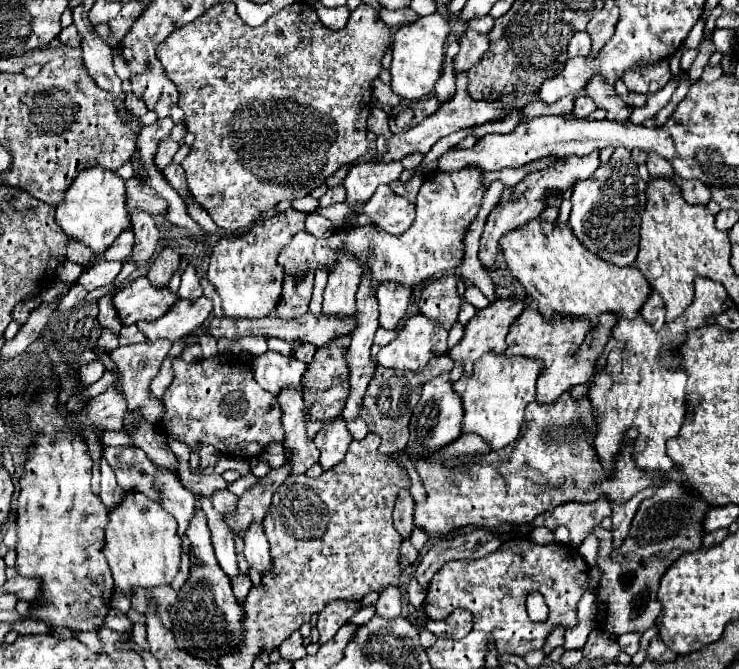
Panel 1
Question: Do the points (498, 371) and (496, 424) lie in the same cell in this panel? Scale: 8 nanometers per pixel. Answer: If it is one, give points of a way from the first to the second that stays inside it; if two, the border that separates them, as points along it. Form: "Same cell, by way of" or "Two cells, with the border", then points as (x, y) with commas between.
Same cell, by way of (500, 396)

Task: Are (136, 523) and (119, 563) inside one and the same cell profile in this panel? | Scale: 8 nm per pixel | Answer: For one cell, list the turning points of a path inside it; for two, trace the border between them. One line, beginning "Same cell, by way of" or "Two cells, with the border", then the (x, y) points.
Same cell, by way of (136, 550)

